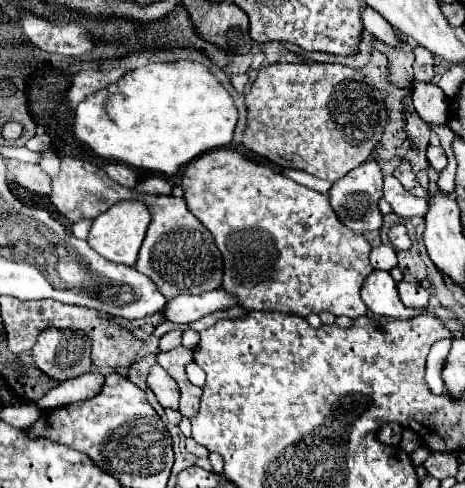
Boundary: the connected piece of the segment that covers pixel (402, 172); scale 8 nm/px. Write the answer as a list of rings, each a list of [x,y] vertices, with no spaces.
[[[402,161],[402,165],[394,171],[394,177],[404,185],[404,189],[406,191],[410,191],[412,195],[416,195],[416,197],[424,197],[426,195],[426,191],[420,187],[420,183],[416,181],[416,177],[414,177],[414,173],[410,171],[410,163],[408,161]]]

